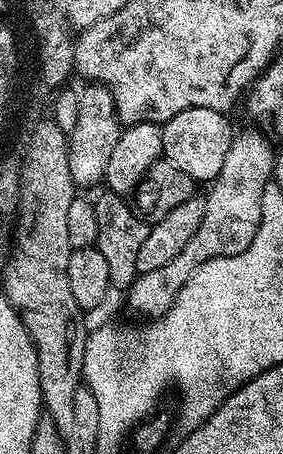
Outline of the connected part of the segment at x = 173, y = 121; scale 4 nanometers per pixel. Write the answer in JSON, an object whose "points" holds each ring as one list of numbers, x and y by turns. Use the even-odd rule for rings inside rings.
{"points":[[184,108,179,114,166,120,163,134,163,156,170,160,183,174,191,174,195,182,211,182,223,170,223,161,227,158,227,150,231,150,231,142,235,128,229,125,230,117,219,110,210,108]]}

